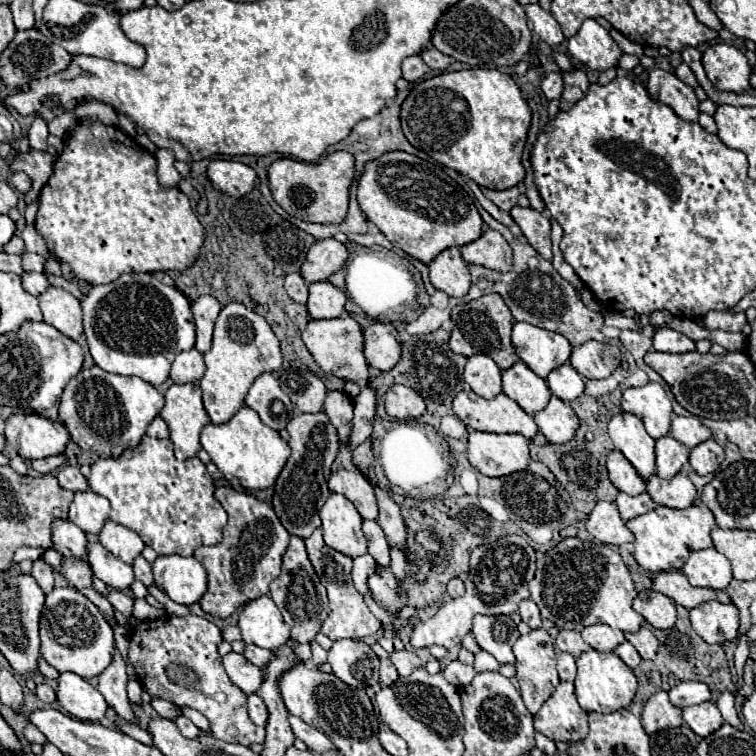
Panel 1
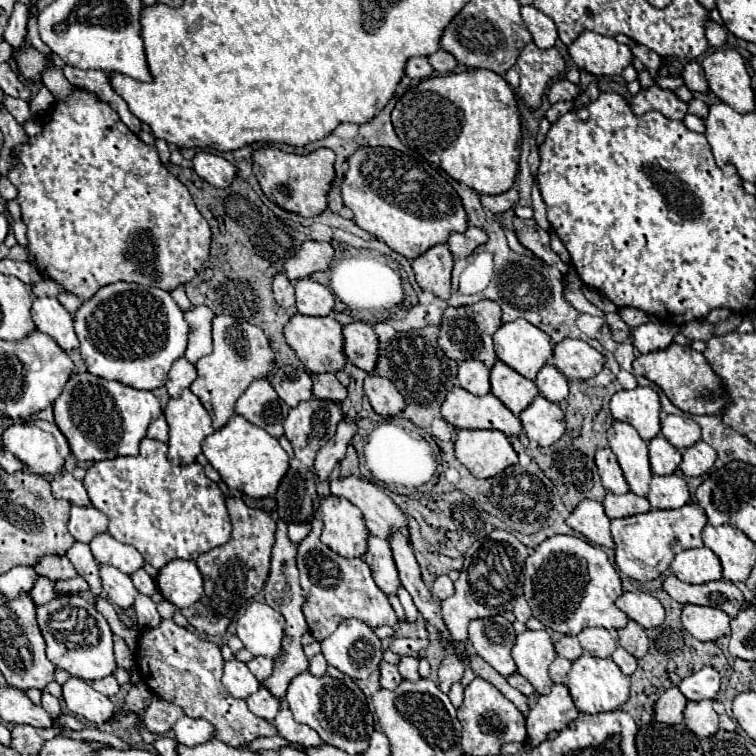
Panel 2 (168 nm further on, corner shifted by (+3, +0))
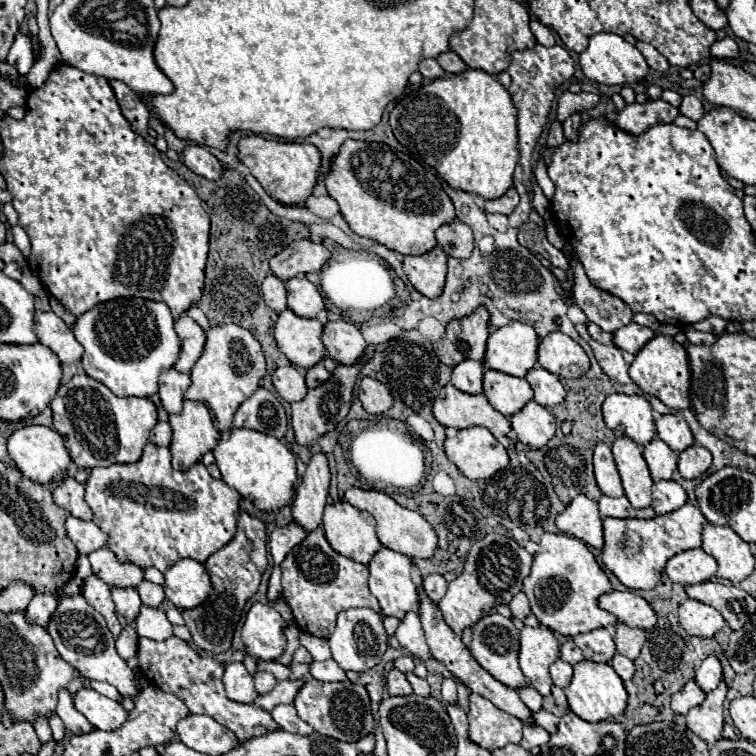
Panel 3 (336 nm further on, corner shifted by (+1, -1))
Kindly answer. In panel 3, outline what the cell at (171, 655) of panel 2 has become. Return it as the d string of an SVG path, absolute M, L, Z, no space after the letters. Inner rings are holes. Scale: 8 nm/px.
M176 636L162 640L162 642L156 642L150 638L138 638L136 658L138 658L140 672L154 686L178 696L188 706L190 714L206 714L214 718L216 722L220 722L222 726L230 728L240 742L278 730L278 724L274 722L270 712L256 708L252 704L238 704L238 702L228 700L224 694L224 684L222 684L224 666L216 662L212 656L200 654L192 646L188 646L184 640Z

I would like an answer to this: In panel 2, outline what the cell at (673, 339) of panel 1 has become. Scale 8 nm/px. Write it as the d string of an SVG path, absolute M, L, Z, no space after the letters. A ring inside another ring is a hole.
M652 321L632 329L632 345L640 353L652 353L660 349L668 349L674 343L674 329L666 323Z

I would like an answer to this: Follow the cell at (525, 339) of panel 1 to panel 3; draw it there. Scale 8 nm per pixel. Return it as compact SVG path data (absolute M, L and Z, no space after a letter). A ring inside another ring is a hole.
M510 322L508 326L490 332L482 366L524 378L526 372L536 364L536 358L538 334L534 328L522 322Z

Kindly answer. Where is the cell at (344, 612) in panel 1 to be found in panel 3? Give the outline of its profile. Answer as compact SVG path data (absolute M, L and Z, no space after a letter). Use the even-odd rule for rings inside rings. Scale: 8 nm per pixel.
M318 526L298 546L294 546L284 562L282 570L282 598L290 606L294 620L302 632L318 638L330 638L336 626L336 614L346 608L374 608L378 612L378 600L368 590L368 568L332 550L324 538L324 528Z

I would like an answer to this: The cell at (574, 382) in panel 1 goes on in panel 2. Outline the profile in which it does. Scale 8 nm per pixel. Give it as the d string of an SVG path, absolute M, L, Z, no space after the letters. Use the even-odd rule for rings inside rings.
M552 363L542 367L542 371L536 377L536 385L540 393L552 403L558 403L568 397L568 379Z

